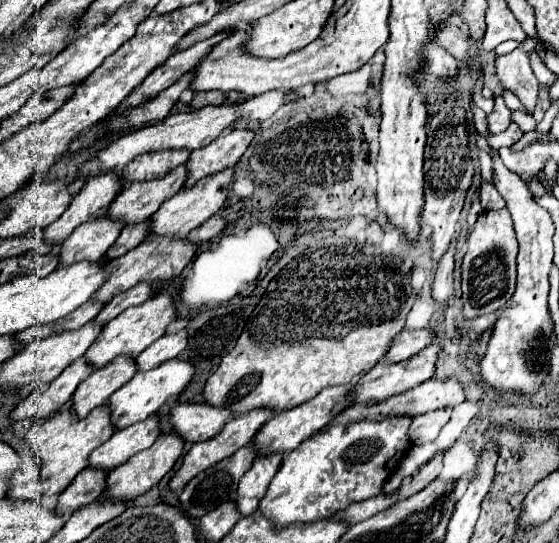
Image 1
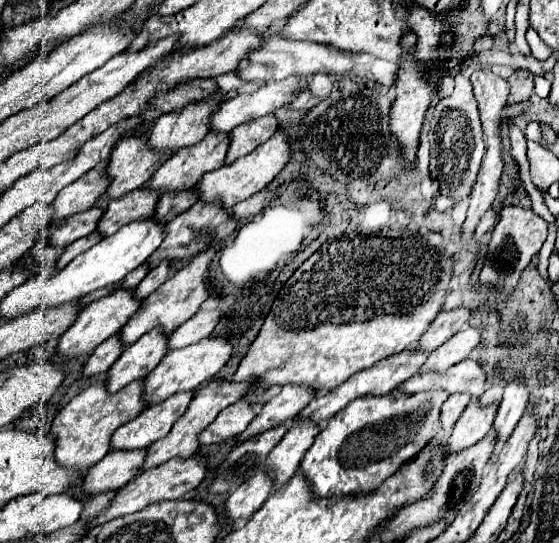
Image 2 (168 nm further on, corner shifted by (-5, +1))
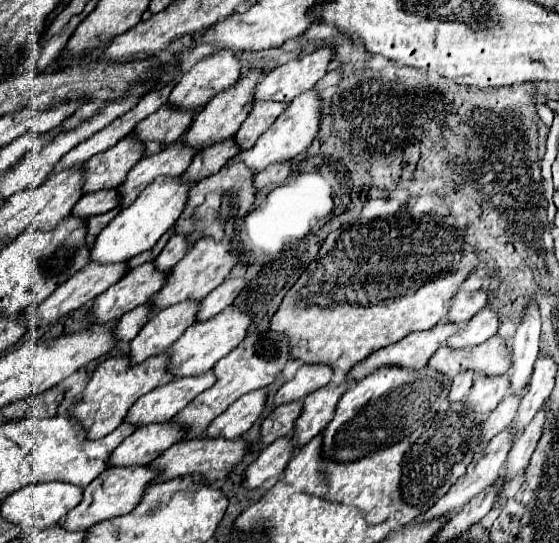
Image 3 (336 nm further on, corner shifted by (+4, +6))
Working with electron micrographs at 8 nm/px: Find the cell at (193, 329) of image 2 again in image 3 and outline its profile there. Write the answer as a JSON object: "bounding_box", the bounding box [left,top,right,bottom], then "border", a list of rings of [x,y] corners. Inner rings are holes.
{"bounding_box":[197,278,245,322],"border":[[[231,278],[231,280],[225,280],[221,286],[217,286],[209,296],[205,296],[205,300],[201,300],[203,304],[197,314],[197,322],[209,320],[221,310],[225,310],[227,306],[231,306],[237,294],[243,290],[243,286],[245,286],[245,278]]]}

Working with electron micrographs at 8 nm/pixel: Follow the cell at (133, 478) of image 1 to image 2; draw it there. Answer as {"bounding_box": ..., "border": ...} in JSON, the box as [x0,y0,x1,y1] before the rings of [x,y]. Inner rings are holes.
{"bounding_box":[142,379,248,471],"border":[[[226,379],[206,383],[206,385],[196,393],[196,397],[194,397],[192,403],[188,405],[186,413],[174,423],[174,427],[172,427],[172,431],[168,433],[168,437],[164,437],[164,439],[152,443],[150,447],[146,447],[146,457],[144,457],[142,471],[152,469],[152,467],[156,467],[156,465],[162,465],[162,463],[166,463],[168,459],[188,459],[188,457],[192,457],[192,455],[196,453],[196,449],[198,449],[198,433],[200,433],[202,429],[206,429],[208,423],[212,423],[212,421],[216,419],[216,415],[218,415],[224,407],[228,407],[228,405],[240,401],[240,397],[246,393],[246,389],[248,389],[246,383],[232,383],[232,381],[226,381]]]}

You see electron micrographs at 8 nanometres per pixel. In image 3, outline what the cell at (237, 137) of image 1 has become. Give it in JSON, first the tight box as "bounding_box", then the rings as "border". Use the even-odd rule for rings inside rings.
{"bounding_box":[235,100,287,150],"border":[[[267,100],[267,102],[255,102],[251,114],[247,116],[247,120],[241,124],[239,132],[235,134],[235,142],[241,146],[241,150],[251,148],[257,138],[279,118],[279,114],[283,114],[287,110],[285,102],[275,102],[275,100]]]}

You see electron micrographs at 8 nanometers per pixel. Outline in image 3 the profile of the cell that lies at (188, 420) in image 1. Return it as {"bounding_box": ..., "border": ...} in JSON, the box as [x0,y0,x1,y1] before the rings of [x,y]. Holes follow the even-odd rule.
{"bounding_box":[207,390,267,438],"border":[[[267,390],[247,392],[211,422],[211,426],[207,428],[207,438],[239,438],[261,418],[261,414],[265,412],[265,402]]]}

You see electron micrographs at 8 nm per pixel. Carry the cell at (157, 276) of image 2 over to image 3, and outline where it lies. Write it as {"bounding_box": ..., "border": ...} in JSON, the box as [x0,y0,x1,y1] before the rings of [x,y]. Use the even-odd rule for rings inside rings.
{"bounding_box":[155,234,189,270],"border":[[[185,234],[171,236],[171,240],[163,248],[163,252],[155,258],[155,266],[159,270],[171,270],[187,254],[187,250],[189,250],[189,246],[187,246],[187,236]]]}

